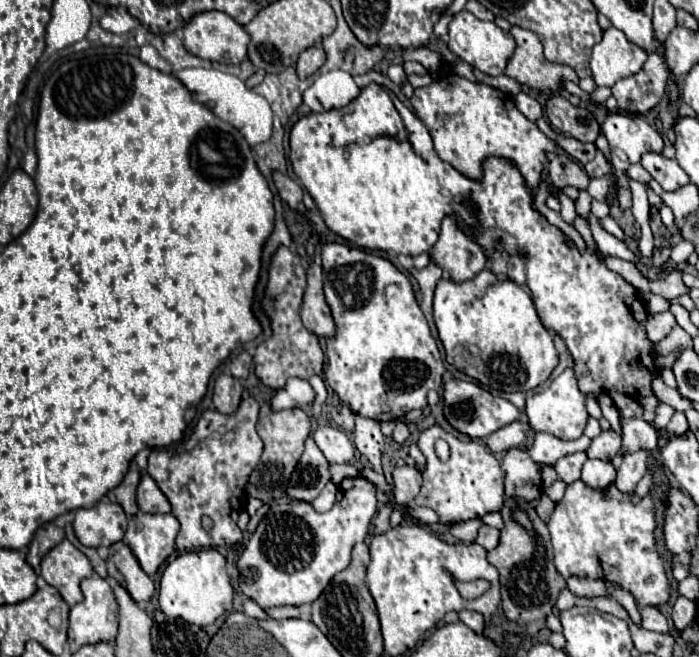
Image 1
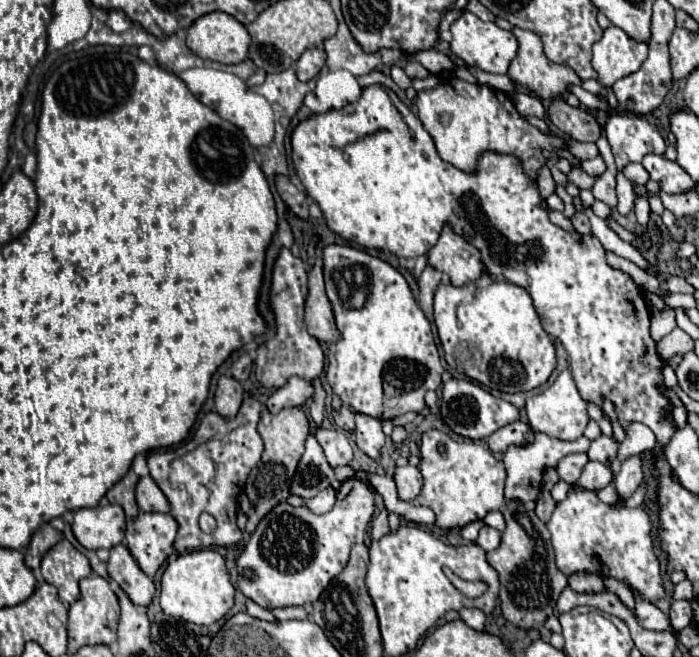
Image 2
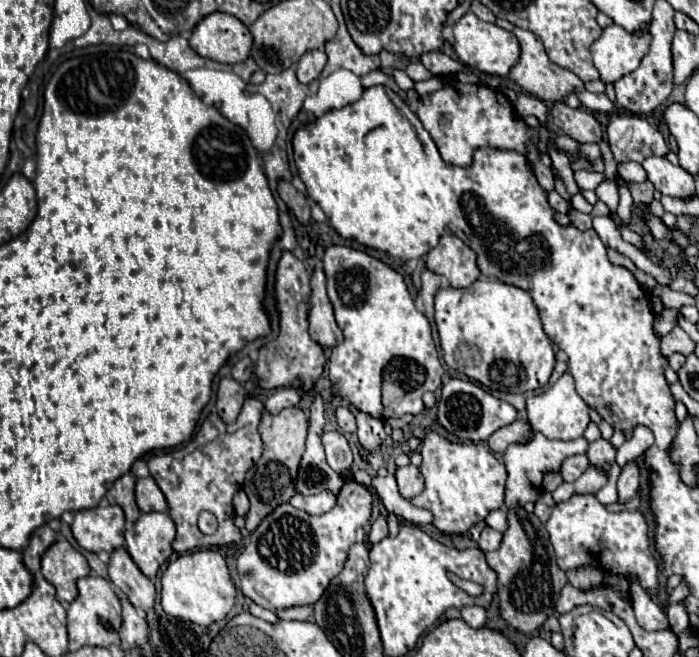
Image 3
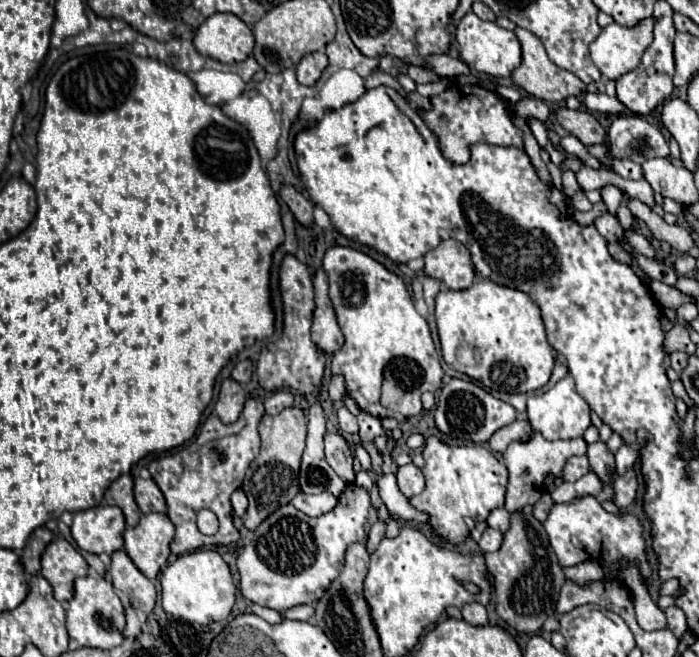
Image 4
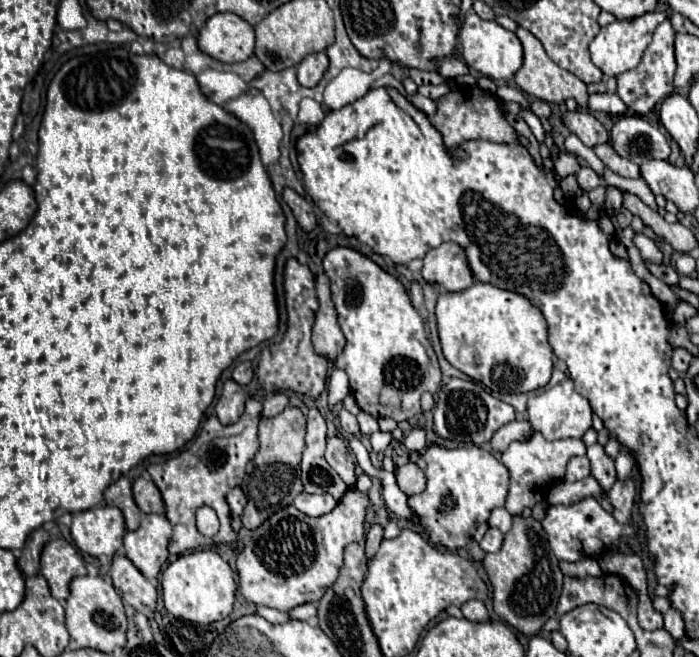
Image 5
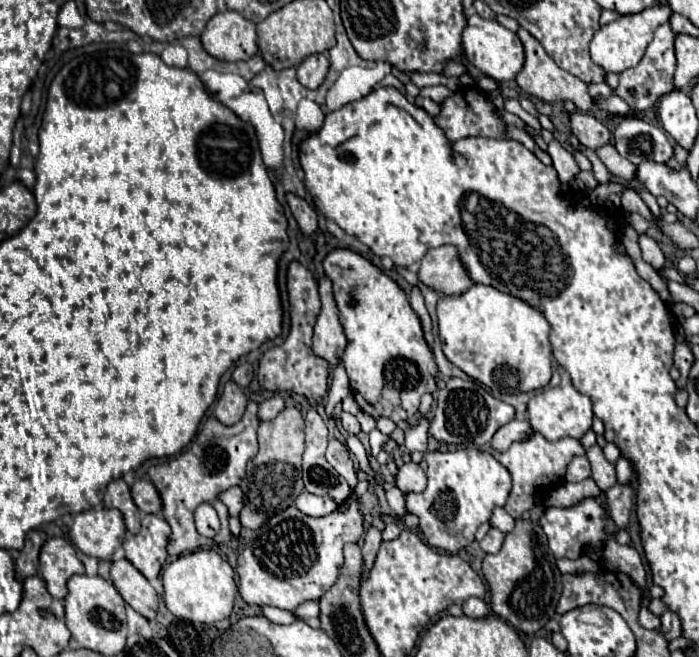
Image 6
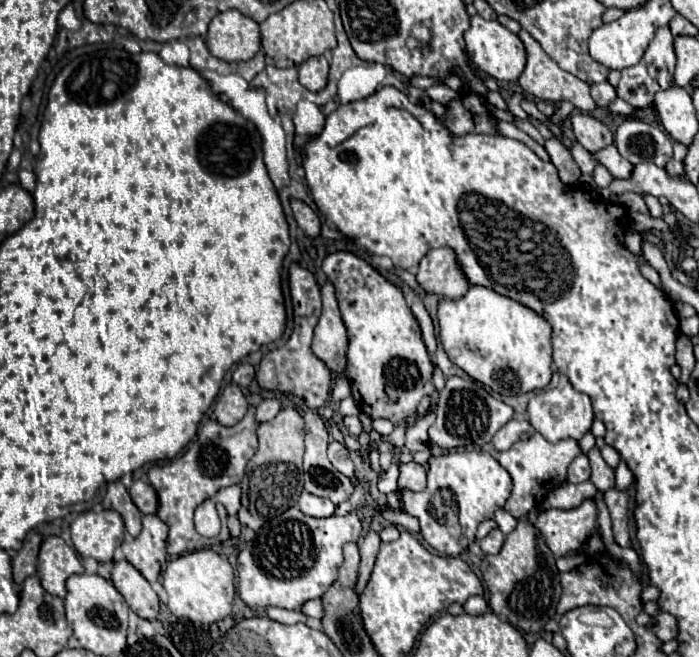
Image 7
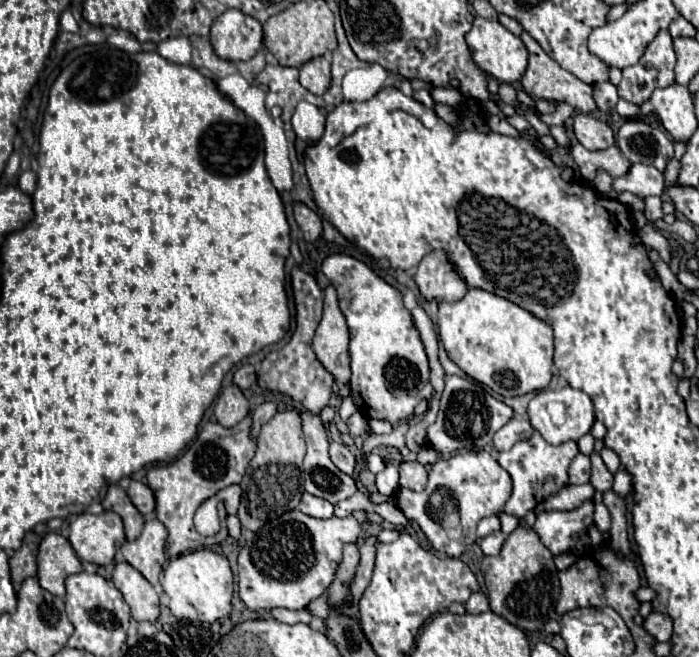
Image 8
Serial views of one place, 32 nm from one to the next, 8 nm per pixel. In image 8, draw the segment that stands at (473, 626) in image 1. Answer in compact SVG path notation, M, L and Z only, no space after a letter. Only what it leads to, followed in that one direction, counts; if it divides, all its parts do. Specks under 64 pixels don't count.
M478 592L478 594L472 594L464 606L468 614L482 614L488 610L488 598L482 592Z

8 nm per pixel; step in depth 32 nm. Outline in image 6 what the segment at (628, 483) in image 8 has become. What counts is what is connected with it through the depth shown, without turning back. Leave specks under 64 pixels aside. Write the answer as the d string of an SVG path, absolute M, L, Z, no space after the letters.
M620 456L616 460L616 474L618 474L618 482L628 482L632 478L632 462L626 456Z

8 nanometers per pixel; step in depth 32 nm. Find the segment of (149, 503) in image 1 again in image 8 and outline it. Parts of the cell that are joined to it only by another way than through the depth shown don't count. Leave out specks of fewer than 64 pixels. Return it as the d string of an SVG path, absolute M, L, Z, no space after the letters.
M132 480L126 492L128 492L130 500L134 502L134 506L136 506L144 516L154 514L154 510L156 510L156 498L154 498L154 492L152 492L152 488L150 488L148 484L142 484L142 482Z

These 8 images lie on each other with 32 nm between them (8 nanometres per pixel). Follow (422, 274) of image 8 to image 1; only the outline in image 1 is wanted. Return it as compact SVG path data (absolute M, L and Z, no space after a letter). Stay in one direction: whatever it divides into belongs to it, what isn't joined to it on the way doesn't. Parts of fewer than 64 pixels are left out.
M448 214L442 220L442 232L432 248L432 260L456 282L474 278L474 274L478 274L486 264L484 248L476 238L462 232L454 214Z

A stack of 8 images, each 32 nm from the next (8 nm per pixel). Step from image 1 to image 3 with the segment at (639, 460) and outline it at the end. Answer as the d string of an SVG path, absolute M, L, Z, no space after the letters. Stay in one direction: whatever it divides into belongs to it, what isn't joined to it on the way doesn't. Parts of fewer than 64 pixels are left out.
M632 460L622 466L620 478L618 478L618 500L628 502L636 494L638 486L640 486L640 468L638 468L638 462Z

